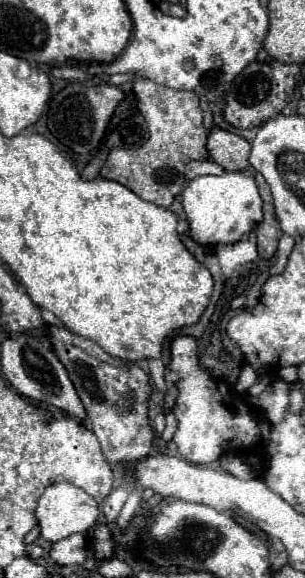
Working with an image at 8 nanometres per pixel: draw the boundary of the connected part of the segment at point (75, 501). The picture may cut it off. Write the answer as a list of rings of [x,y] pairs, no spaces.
[[[54,483],[46,487],[42,497],[38,499],[36,519],[38,519],[40,535],[46,541],[56,543],[74,533],[86,533],[98,521],[98,503],[88,493],[84,493],[80,487],[72,483]]]

